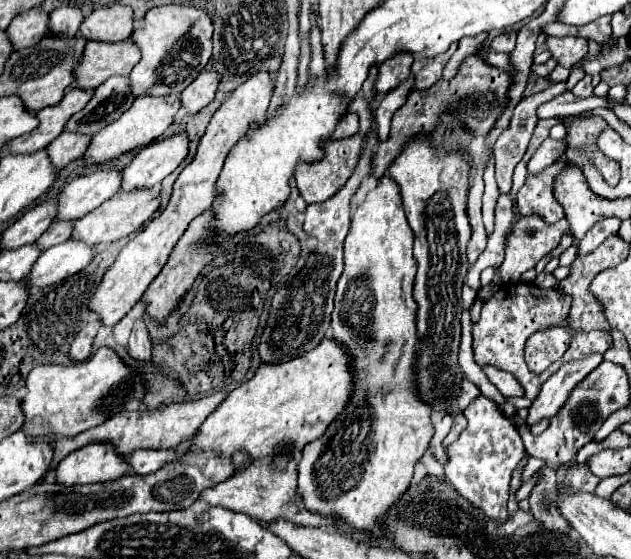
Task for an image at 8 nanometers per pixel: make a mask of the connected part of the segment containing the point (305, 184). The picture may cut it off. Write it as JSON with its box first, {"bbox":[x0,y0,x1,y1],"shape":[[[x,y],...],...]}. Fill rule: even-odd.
{"bbox":[296,134,364,204],"shape":[[[360,134],[356,136],[350,136],[350,138],[344,138],[344,140],[330,140],[326,146],[324,146],[324,160],[322,162],[314,162],[314,164],[306,164],[306,162],[300,162],[300,166],[296,168],[296,186],[302,194],[302,198],[308,202],[308,204],[314,204],[314,202],[324,202],[328,198],[332,198],[342,186],[344,182],[352,176],[352,170],[356,168],[356,162],[360,160],[360,150],[364,146],[364,138]]]}

